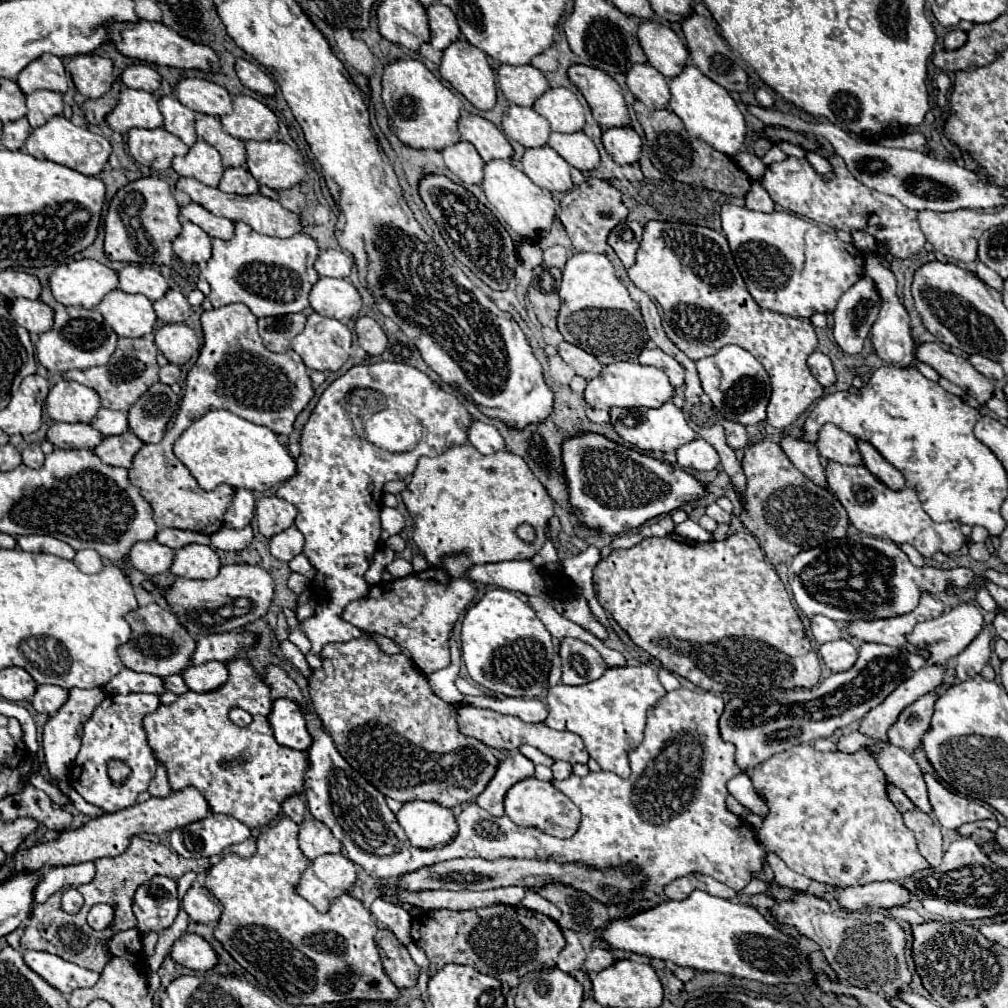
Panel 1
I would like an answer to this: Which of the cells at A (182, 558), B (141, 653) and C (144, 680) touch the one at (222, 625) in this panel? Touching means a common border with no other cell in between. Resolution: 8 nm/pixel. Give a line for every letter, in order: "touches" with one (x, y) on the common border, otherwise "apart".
A: touches (200, 579)
B: touches (181, 623)
C: apart

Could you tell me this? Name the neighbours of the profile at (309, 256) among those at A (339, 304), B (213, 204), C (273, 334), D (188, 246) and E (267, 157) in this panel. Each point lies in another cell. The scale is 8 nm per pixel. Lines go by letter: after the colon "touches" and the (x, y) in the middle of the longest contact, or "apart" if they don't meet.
A: touches (309, 292)
B: touches (266, 234)
C: touches (281, 316)
D: touches (210, 252)
E: apart

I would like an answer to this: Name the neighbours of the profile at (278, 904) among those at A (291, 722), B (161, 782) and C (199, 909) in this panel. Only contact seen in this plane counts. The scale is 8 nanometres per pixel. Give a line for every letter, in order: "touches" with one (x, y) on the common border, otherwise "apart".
A: apart
B: apart
C: touches (217, 900)

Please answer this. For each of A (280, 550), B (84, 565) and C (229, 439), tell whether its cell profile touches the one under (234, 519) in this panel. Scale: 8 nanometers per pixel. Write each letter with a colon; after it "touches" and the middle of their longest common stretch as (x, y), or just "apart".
A: apart
B: apart
C: touches (246, 488)

